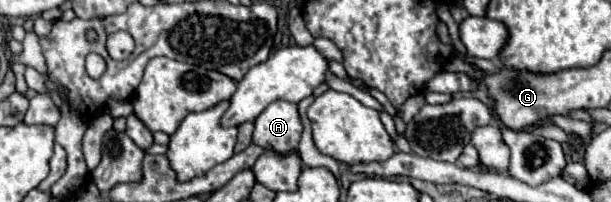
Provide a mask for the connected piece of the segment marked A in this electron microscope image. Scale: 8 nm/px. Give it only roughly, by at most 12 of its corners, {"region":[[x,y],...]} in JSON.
{"region":[[278,100],[256,118],[252,142],[298,148],[298,106]]}

